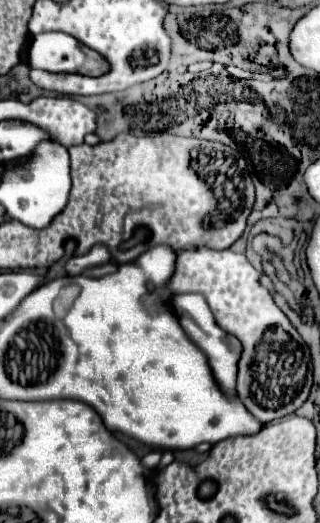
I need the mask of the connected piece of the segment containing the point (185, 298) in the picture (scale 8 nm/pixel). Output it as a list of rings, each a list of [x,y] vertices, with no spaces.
[[[184,293],[184,295],[174,295],[174,311],[180,319],[180,325],[184,327],[186,335],[206,353],[208,363],[214,371],[214,377],[218,381],[218,385],[222,387],[224,393],[234,393],[236,391],[236,373],[238,373],[238,361],[242,355],[242,343],[238,343],[238,339],[226,331],[222,331],[216,321],[214,315],[206,303],[206,299],[198,293]]]

